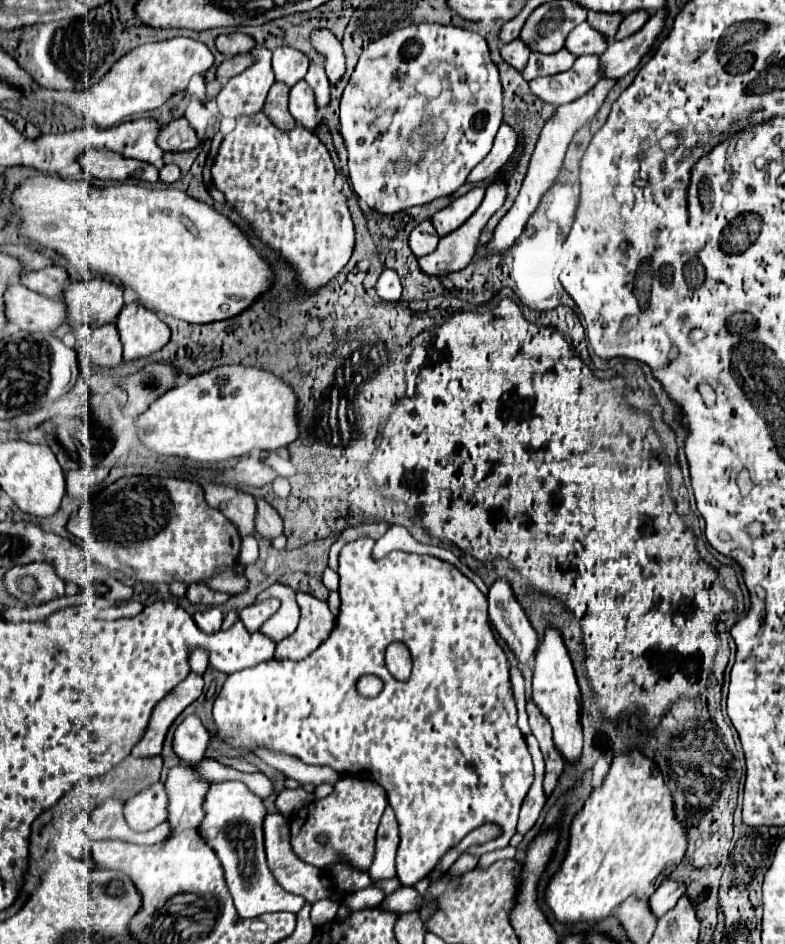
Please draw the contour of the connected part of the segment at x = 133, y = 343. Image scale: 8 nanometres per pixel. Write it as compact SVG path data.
M139 302L125 304L117 316L123 342L123 360L137 360L161 350L169 342L169 326Z

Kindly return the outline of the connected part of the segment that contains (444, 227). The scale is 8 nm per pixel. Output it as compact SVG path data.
M473 188L471 192L467 192L465 196L453 200L447 208L439 210L433 218L431 224L435 226L439 236L447 236L449 232L457 230L461 224L465 224L465 220L479 208L481 200L483 200L485 190L483 188Z

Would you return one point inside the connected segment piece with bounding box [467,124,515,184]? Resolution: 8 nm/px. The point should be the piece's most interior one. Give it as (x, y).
(504, 146)

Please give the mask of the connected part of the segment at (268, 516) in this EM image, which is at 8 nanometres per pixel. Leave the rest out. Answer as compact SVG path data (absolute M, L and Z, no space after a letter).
M255 498L255 502L257 502L257 514L255 514L257 528L255 530L267 540L281 536L283 534L283 520L279 518L277 510L269 502L265 502L263 498Z

